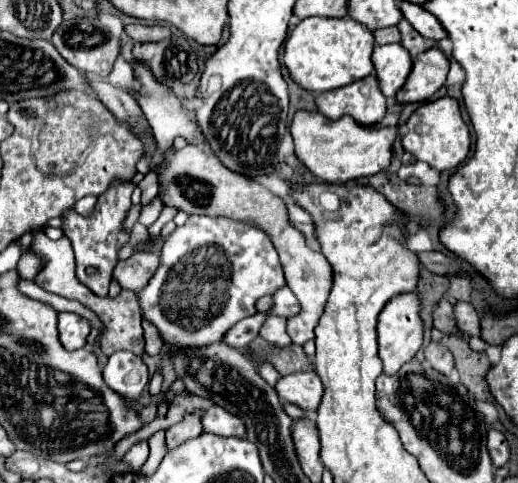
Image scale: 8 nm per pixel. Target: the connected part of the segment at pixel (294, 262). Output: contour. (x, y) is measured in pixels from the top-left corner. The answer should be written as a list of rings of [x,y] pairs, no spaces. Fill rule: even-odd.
[[[187,145],[181,151],[169,149],[165,155],[167,167],[159,171],[161,181],[161,195],[165,205],[175,205],[177,209],[185,213],[199,213],[199,215],[211,215],[211,217],[231,217],[239,221],[255,223],[257,227],[263,227],[267,235],[271,235],[271,241],[275,243],[275,249],[279,253],[285,281],[295,293],[295,297],[301,303],[301,311],[287,319],[287,333],[293,339],[295,345],[305,345],[311,341],[315,323],[319,315],[323,313],[323,303],[327,301],[327,291],[331,289],[331,265],[323,257],[321,251],[313,251],[305,237],[289,223],[285,201],[277,195],[273,195],[269,189],[259,185],[257,181],[239,175],[231,169],[223,169],[223,163],[215,159],[215,155],[207,155],[197,145]]]

